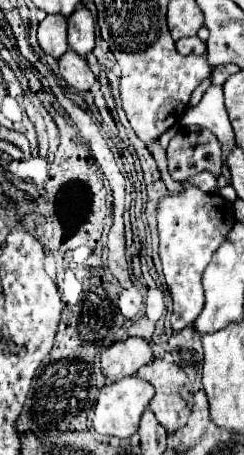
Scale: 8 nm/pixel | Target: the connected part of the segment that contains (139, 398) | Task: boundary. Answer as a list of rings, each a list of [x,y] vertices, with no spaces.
[[[137,375],[125,377],[115,383],[107,383],[105,387],[101,387],[99,399],[95,405],[95,417],[93,417],[95,431],[109,437],[131,437],[137,431],[139,419],[143,411],[149,407],[149,401],[153,399],[153,395],[155,395],[155,387]]]

